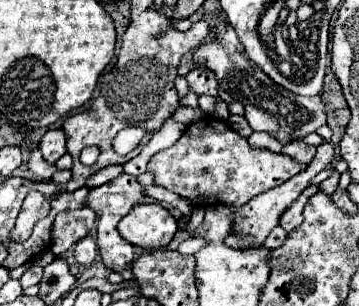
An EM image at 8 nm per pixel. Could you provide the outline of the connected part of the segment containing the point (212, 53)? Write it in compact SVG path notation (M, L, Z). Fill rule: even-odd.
M227 29L225 37L219 41L203 43L195 53L193 59L199 63L203 61L217 77L219 87L233 95L235 101L239 101L245 107L245 119L249 121L253 131L265 131L279 139L283 145L295 139L303 139L307 133L313 133L317 127L325 125L325 113L323 113L323 101L319 95L315 97L297 97L291 95L291 91L275 85L263 69L259 69L243 51L243 45L237 39L235 29Z

